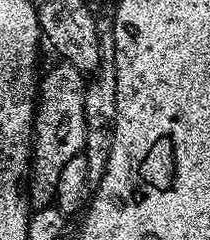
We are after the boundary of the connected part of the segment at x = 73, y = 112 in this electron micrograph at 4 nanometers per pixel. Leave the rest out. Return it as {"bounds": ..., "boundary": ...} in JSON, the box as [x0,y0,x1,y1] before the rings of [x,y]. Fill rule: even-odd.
{"bounds":[28,59,87,208],"boundary":[[[59,59],[50,69],[45,69],[36,89],[34,110],[34,135],[28,177],[28,195],[34,208],[45,208],[57,197],[60,173],[72,158],[80,155],[86,141],[84,122],[84,94],[87,77],[72,62]]]}

